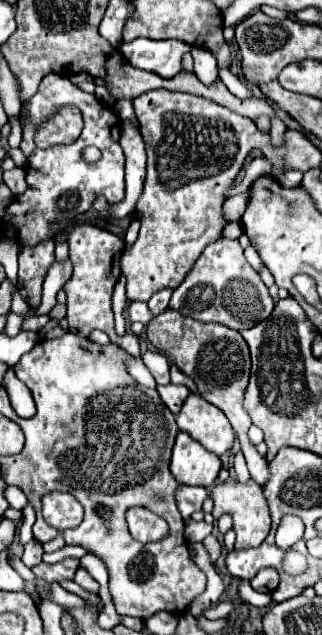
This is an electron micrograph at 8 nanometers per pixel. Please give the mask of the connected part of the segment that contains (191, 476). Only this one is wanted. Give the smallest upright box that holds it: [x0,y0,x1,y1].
[171,432,223,488]

